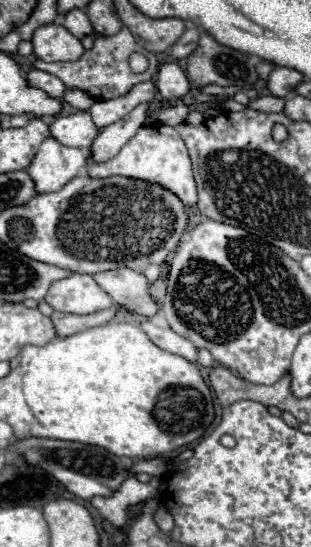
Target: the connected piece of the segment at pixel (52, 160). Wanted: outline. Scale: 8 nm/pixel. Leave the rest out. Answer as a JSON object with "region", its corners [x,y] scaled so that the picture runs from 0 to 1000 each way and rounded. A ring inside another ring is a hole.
{"region":[[[174,250],[141,254],[96,305],[84,309],[109,331],[116,353],[193,349],[232,324],[277,302],[277,287],[257,272],[212,269]]]}

